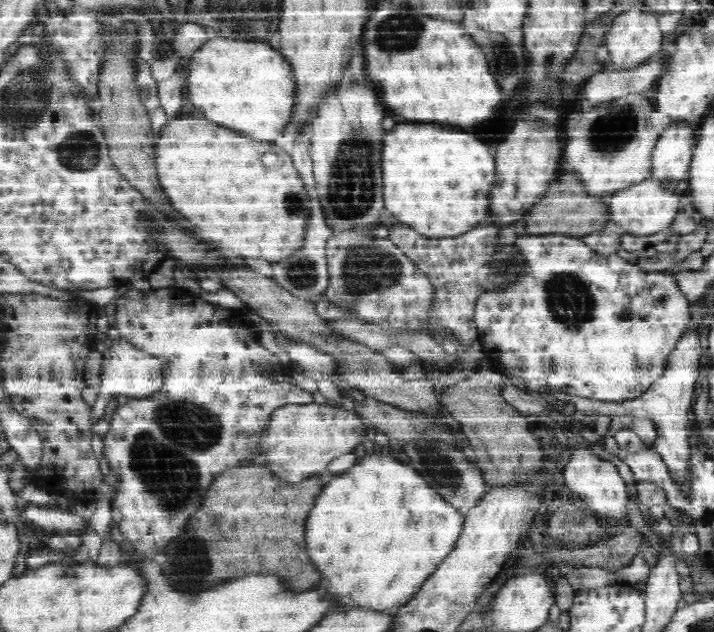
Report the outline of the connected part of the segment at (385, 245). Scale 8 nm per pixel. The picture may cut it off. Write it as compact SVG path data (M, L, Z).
M356 226L350 230L334 232L328 238L326 254L330 280L325 295L340 306L351 306L358 318L378 324L420 328L432 298L430 281L416 270L416 266L404 256L398 246L380 236L370 236L372 226Z

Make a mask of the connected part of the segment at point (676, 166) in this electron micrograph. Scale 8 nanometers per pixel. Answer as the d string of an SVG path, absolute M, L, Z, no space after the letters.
M672 120L672 124L662 132L654 156L652 170L666 180L682 180L690 168L692 154L696 148L696 132L692 122Z

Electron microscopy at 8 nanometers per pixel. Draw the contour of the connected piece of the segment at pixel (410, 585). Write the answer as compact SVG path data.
M368 456L332 478L316 500L306 524L308 552L324 576L326 589L337 594L343 606L386 610L405 605L457 543L466 511L444 499L420 474L392 456Z

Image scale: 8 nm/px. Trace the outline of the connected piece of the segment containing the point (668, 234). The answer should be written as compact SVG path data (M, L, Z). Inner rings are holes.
M668 226L668 228L648 234L648 236L634 236L634 234L624 232L620 236L620 246L624 250L634 252L640 258L654 258L656 254L676 254L681 238L682 234L674 232Z

